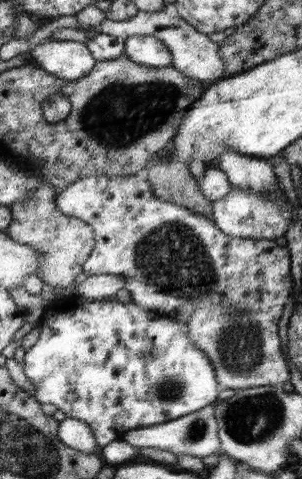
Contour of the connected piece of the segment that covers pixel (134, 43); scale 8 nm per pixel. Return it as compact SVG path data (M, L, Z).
M152 35L127 37L124 39L124 53L139 65L162 68L171 66L169 49Z

